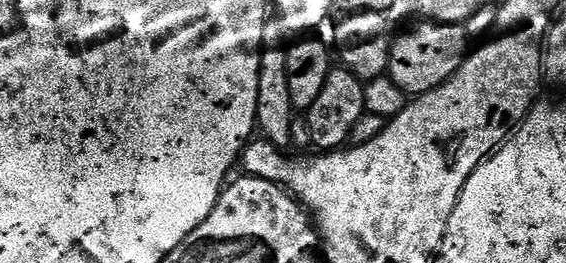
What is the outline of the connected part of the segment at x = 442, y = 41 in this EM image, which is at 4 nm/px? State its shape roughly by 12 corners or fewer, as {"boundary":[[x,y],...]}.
{"boundary":[[460,25],[405,28],[387,76],[407,95],[446,84],[470,52]]}

